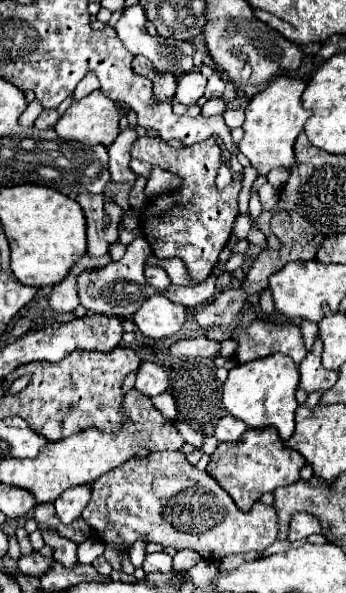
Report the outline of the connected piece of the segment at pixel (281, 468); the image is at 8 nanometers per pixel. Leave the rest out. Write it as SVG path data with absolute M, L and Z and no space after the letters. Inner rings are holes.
M266 426L260 430L248 428L238 442L220 442L210 456L206 472L230 494L242 512L248 512L264 492L274 492L280 486L300 480L300 468L304 464L306 460L280 440L276 428Z

